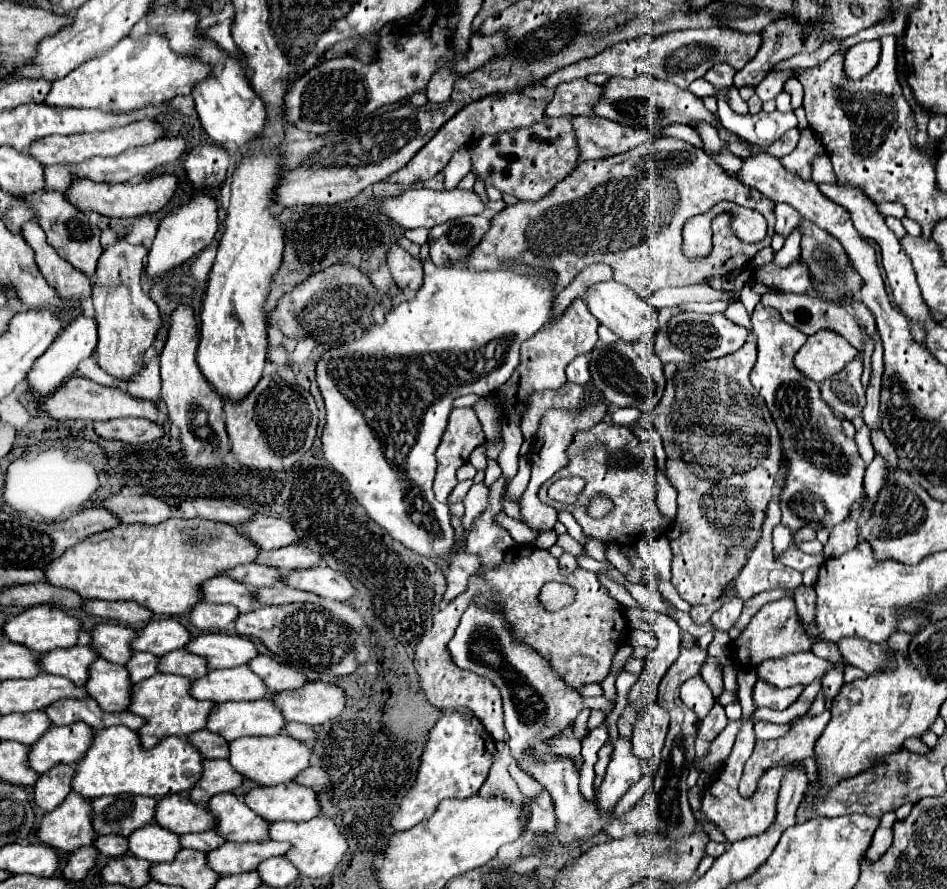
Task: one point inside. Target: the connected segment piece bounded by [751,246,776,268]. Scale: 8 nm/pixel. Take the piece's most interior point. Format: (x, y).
(766, 255)

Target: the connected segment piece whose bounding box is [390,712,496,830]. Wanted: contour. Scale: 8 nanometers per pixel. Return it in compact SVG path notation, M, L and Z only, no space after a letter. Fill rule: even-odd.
M450 712L440 716L424 744L416 782L406 792L402 808L390 820L392 828L394 830L412 828L420 820L428 818L436 810L436 804L440 804L446 798L464 800L468 796L474 796L480 790L482 782L486 780L494 752L496 752L494 740L492 736L488 736L488 732L480 724L480 720L476 720L476 716L472 716L470 712Z

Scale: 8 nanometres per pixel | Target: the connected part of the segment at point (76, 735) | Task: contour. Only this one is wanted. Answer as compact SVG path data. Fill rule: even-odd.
M84 722L48 728L36 744L28 748L28 764L34 772L44 774L56 764L74 764L92 742L92 728Z

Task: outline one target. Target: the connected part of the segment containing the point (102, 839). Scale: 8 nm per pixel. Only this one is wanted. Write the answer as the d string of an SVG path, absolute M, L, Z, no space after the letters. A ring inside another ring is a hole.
M98 836L94 840L94 848L108 858L116 858L126 853L126 838L122 836Z

